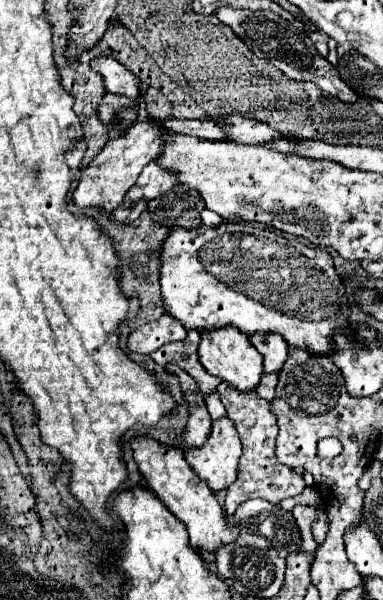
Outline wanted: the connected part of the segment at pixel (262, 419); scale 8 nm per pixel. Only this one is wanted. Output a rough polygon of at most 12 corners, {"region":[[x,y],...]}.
{"region":[[217,387],[243,455],[225,513],[261,497],[279,503],[305,489],[275,459],[277,421],[255,391]]}

